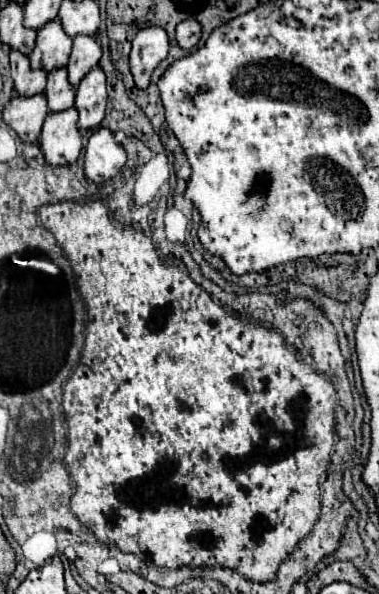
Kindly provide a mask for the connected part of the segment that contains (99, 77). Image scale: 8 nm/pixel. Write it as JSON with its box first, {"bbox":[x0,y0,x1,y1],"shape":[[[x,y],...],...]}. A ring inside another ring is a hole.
{"bbox":[75,67,105,131],"shape":[[[93,67],[77,85],[75,107],[79,111],[79,129],[89,131],[101,125],[105,117],[105,75],[101,67]]]}

